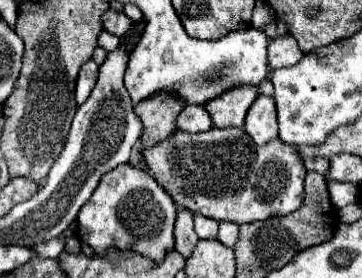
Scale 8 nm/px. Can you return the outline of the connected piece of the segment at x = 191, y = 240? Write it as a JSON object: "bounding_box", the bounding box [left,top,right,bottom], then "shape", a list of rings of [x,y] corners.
{"bounding_box":[174,209,198,257],"shape":[[[178,209],[174,237],[176,237],[178,253],[182,253],[184,257],[190,257],[190,253],[194,251],[196,239],[198,239],[194,231],[194,213],[190,209]]]}

